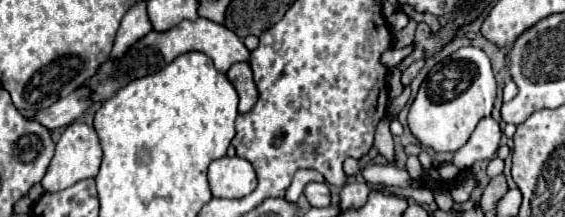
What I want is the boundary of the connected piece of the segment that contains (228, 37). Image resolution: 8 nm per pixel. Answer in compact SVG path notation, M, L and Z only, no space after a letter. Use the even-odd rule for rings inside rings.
M198 17L196 21L182 21L180 25L176 25L174 29L166 31L166 33L156 33L156 31L150 31L146 37L142 37L138 43L134 43L128 53L118 59L118 61L106 61L98 73L86 81L86 85L92 87L92 99L94 103L102 103L106 99L110 99L120 87L128 85L130 81L138 79L138 77L144 77L148 73L156 73L164 67L164 63L168 65L170 61L174 61L178 55L182 53L188 53L188 51L200 51L200 53L206 53L216 69L220 73L226 73L230 69L232 63L238 63L238 61L248 61L250 59L250 51L246 49L246 45L242 43L240 37L236 37L236 33L232 33L228 27L224 25L218 25L214 21L208 21L208 19L202 19Z

